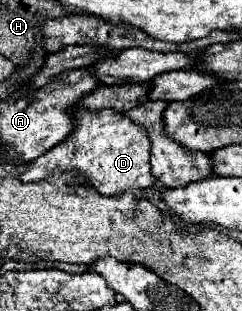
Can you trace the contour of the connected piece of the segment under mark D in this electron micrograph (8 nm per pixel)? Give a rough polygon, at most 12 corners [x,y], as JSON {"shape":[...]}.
{"shape":[[115,110],[73,132],[23,182],[73,172],[107,196],[155,186],[149,138]]}

